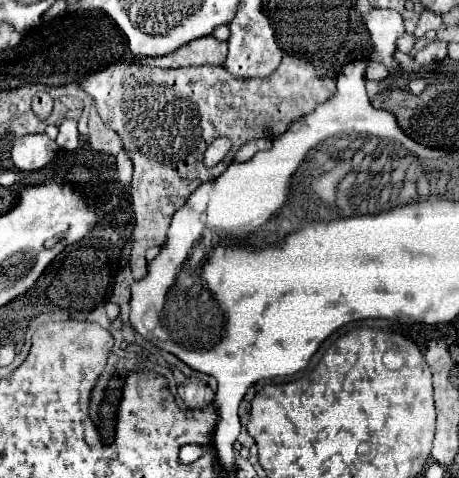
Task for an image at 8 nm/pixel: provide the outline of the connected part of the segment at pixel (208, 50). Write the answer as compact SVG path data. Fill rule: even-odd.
M213 35L199 37L191 43L187 43L177 53L169 53L167 57L155 57L155 59L141 59L145 65L155 67L187 67L187 65L223 65L227 57L227 43L215 39Z

